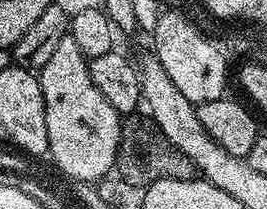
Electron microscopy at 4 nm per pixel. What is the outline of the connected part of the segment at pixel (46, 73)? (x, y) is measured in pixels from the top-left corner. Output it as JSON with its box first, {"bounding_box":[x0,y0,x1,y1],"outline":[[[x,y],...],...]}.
{"bounding_box":[39,35,123,182],"outline":[[[67,35],[59,42],[47,66],[41,68],[39,79],[47,118],[48,155],[53,156],[58,170],[69,176],[70,181],[97,182],[100,176],[112,173],[117,162],[123,116],[103,98],[99,86],[95,86],[89,73],[89,61],[79,46],[75,46],[75,38]]]}

